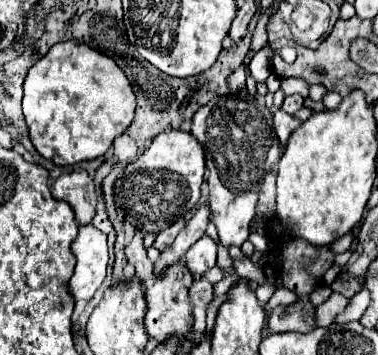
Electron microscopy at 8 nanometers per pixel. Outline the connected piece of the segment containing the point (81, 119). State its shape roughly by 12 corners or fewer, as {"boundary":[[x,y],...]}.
{"boundary":[[79,40],[25,78],[35,150],[103,156],[135,116],[113,58]]}

